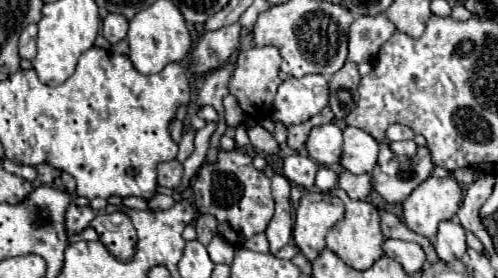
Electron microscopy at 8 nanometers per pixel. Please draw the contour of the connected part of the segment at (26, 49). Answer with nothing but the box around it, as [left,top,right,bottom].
[19,24,37,60]

